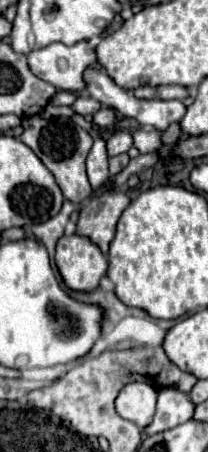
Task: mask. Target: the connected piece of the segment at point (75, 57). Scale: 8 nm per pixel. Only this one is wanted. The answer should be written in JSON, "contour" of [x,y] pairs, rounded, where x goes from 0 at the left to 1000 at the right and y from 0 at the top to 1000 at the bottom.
{"contour":[[[385,91],[365,100],[308,100],[308,95],[250,95],[212,108],[173,108],[154,117],[135,117],[135,148],[144,157],[192,170],[202,179],[250,184],[269,197],[308,197],[308,201],[404,201],[404,157],[433,148],[481,148],[452,108],[423,104],[423,91]]]}

